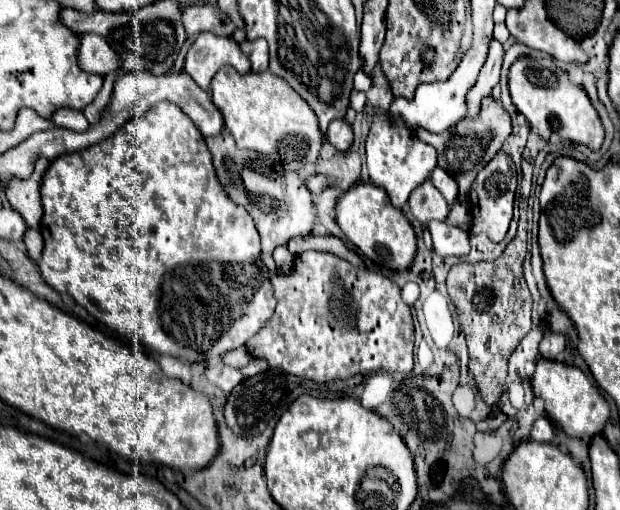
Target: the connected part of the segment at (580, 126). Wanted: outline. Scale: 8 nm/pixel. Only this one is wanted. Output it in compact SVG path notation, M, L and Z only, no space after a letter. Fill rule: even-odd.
M532 57L518 59L510 67L508 87L510 87L512 103L528 119L530 127L540 137L548 141L552 135L558 135L560 139L586 145L592 151L600 149L604 141L604 129L602 129L596 109L590 103L590 97L580 85L574 85L568 79L568 73L558 69L554 61L532 59Z

